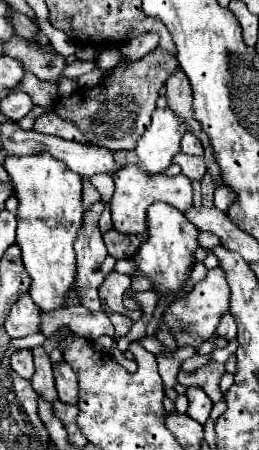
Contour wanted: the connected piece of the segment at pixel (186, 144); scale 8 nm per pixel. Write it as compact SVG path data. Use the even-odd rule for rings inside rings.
M185 133L181 139L181 151L187 155L203 155L203 145L193 133Z

